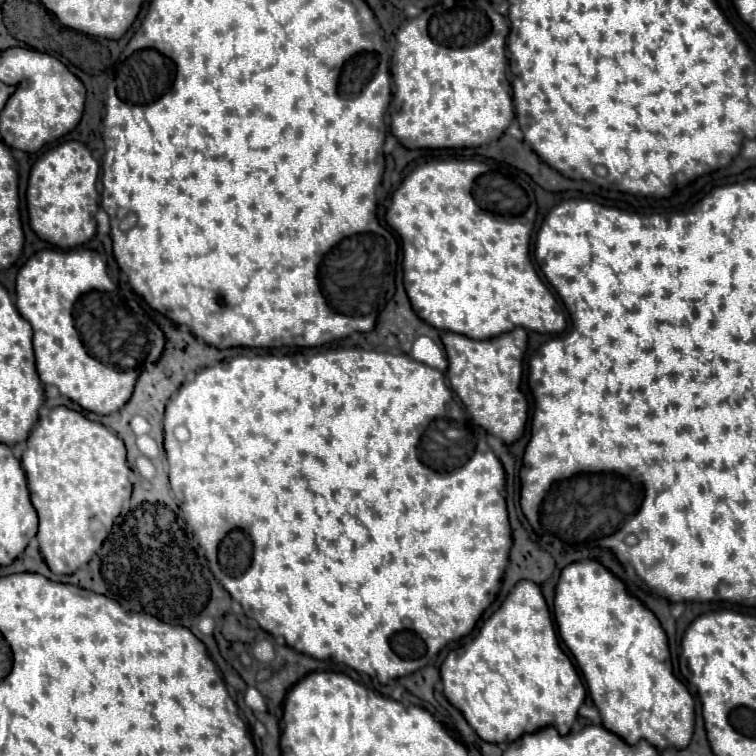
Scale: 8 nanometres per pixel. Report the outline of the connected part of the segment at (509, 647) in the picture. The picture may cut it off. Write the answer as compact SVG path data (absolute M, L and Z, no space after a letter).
M522 580L512 588L502 606L484 622L478 636L468 642L462 652L448 654L440 668L440 674L446 700L454 708L458 708L466 722L476 730L476 734L490 744L508 744L524 734L548 726L556 728L558 732L562 732L562 736L566 736L566 732L570 732L576 720L580 704L586 698L586 688L576 668L558 644L556 630L540 586L530 580Z

